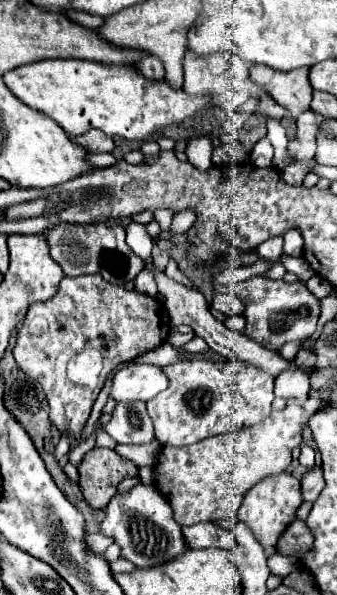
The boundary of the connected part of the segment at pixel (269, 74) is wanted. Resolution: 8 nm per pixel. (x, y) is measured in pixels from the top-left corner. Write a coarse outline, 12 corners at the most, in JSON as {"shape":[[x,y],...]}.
{"shape":[[254,65],[250,79],[292,117],[314,93],[304,69],[280,73]]}

